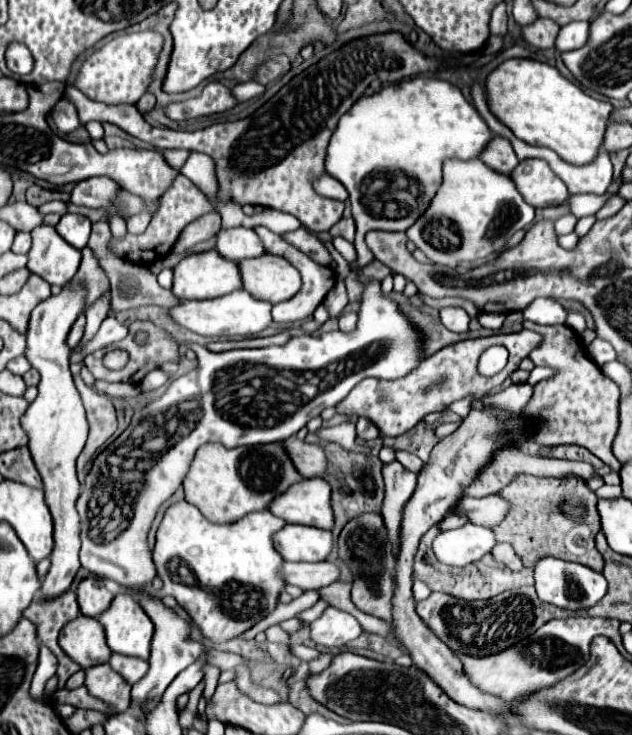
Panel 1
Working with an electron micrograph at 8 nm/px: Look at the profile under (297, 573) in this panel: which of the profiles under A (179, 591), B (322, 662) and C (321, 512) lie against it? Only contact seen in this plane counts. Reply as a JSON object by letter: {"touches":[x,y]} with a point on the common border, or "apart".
{"A":{"touches":[282,574]},"B":"apart","C":"apart"}

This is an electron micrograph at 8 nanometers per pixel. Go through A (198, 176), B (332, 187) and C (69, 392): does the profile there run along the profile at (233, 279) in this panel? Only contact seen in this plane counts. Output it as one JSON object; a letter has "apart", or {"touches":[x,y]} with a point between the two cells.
{"A":"apart","B":"apart","C":"apart"}

